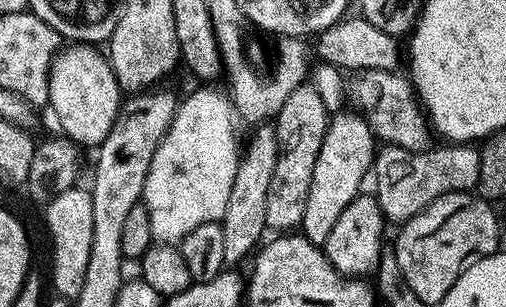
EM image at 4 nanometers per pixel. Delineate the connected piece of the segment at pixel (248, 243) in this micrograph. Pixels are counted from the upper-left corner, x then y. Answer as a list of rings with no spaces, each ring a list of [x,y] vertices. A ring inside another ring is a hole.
[[[264,122],[253,128],[256,129],[253,130],[248,145],[243,145],[240,154],[240,165],[234,174],[234,186],[230,186],[230,202],[226,202],[226,214],[223,220],[219,221],[226,254],[224,263],[228,266],[236,266],[239,260],[247,261],[257,245],[265,239],[264,232],[266,233],[268,228],[266,190],[270,186],[270,178],[274,175],[274,162],[280,151],[276,142],[276,129],[271,123]]]

